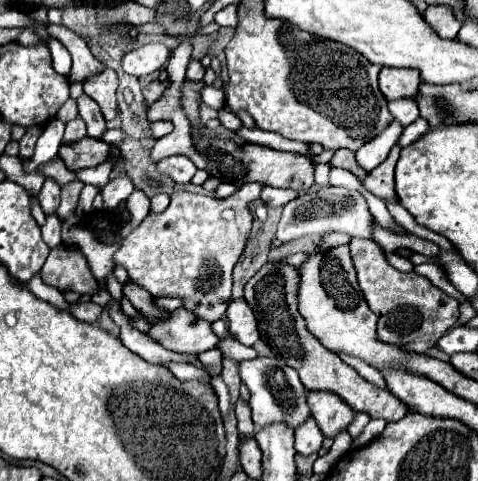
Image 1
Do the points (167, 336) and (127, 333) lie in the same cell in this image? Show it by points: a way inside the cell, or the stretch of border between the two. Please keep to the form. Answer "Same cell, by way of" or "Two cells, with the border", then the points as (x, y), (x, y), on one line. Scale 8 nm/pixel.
Two cells, with the border (148, 334), (156, 342), (159, 342), (162, 346), (164, 346), (164, 348), (167, 348), (172, 352), (179, 352), (180, 354), (191, 355), (193, 359)

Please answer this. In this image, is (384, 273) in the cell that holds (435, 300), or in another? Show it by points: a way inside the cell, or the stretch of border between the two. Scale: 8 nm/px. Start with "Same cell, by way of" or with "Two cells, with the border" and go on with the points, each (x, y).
Same cell, by way of (404, 295)

